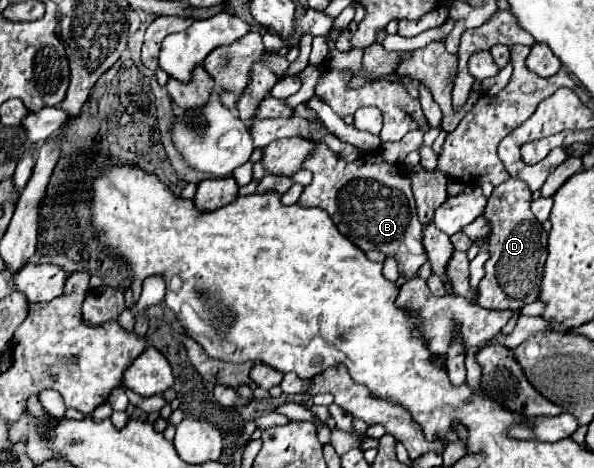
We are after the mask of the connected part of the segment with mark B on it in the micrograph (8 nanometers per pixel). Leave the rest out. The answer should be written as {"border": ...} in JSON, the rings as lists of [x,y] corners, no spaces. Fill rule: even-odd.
{"border":[[[315,143],[315,149],[303,161],[303,169],[309,169],[313,173],[313,181],[307,187],[303,187],[299,205],[325,209],[329,213],[329,217],[333,219],[333,223],[337,225],[337,229],[349,241],[353,241],[359,249],[363,249],[363,251],[379,249],[385,255],[395,257],[401,275],[405,275],[409,279],[417,275],[417,269],[427,261],[427,253],[423,249],[423,225],[417,219],[411,181],[403,173],[403,167],[385,163],[383,157],[375,152],[365,154],[357,161],[347,163],[343,157],[335,155],[325,143]]]}

